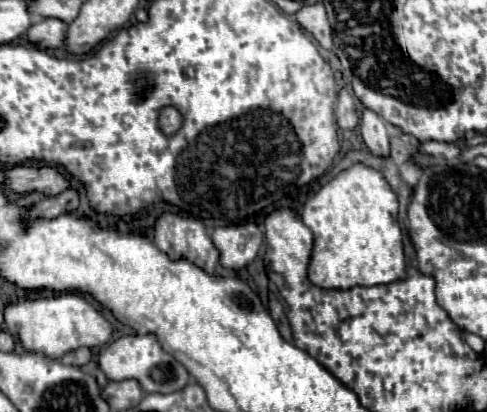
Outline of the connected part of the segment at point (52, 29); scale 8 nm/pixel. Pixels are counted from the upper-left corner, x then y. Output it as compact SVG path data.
M40 19L28 29L28 41L40 49L64 47L68 23L60 19Z

